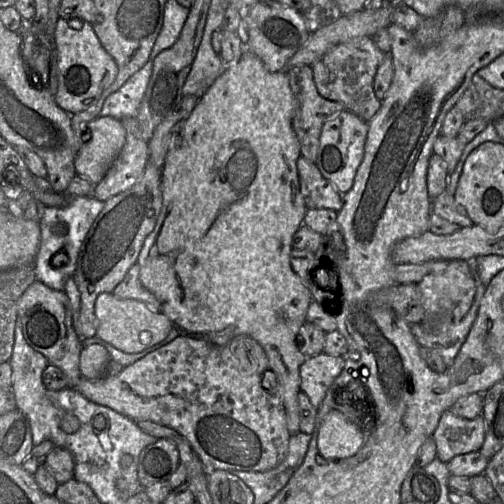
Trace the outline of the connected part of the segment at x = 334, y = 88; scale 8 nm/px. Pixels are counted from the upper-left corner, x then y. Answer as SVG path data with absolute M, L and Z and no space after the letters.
M362 36L337 44L312 65L319 94L325 99L342 103L345 109L369 122L381 105L381 100L375 95L373 81L377 68L385 56L372 37Z

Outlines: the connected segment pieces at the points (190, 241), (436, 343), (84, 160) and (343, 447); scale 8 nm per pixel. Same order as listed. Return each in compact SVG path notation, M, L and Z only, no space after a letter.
M245 49L236 64L225 65L221 75L199 98L187 120L174 134L162 167L162 208L153 231L147 235L137 258L142 285L155 295L162 311L177 328L181 336L204 339L216 345L226 345L234 337L248 335L264 349L271 370L276 374L286 413L287 428L291 435L300 432L298 394L300 367L308 358L299 349L299 330L307 323L307 310L312 294L290 263L293 235L304 224L308 207L300 191L297 160L301 156L300 143L292 126L295 100L290 88L287 70L270 72L254 53Z
M475 274L476 292L473 303L466 315L444 333L430 334L425 332L420 323L410 324L411 331L420 347L436 350L447 366L452 365L462 344L476 319L480 301L485 292L485 286Z
M98 116L87 125L86 139L75 158L76 175L98 184L119 155L126 141L121 120Z
M331 411L320 424L317 447L328 460L340 460L355 455L363 446L366 433L363 421L355 414Z

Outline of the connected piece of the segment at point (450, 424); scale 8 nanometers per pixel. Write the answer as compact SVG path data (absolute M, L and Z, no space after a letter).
M446 410L432 438L436 443L436 457L448 463L457 455L480 450L485 439L484 418L466 419Z

